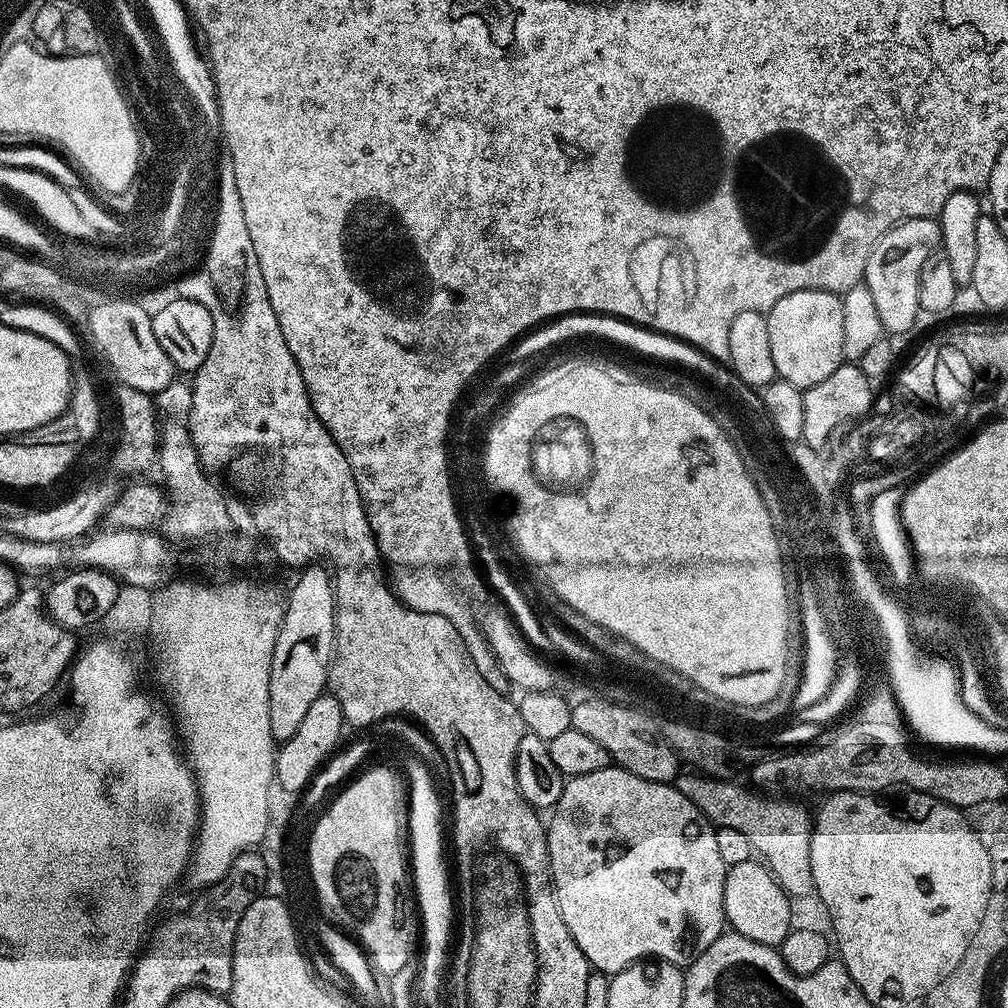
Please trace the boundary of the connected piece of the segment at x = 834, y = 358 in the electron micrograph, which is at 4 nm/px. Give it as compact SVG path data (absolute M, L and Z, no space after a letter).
M798 290L778 298L778 302L766 313L770 330L770 351L774 353L774 366L779 379L800 389L813 388L818 382L826 382L844 359L844 302L837 293L822 290Z

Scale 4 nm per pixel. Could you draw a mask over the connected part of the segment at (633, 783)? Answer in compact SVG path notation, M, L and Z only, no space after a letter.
M609 766L602 770L594 770L594 774L573 776L567 781L560 795L560 800L551 813L552 821L547 821L548 863L552 869L552 887L556 889L556 901L560 907L562 918L582 954L595 971L615 974L635 964L638 960L655 958L668 960L677 966L687 966L700 956L722 935L726 928L724 918L724 873L726 866L718 855L716 828L705 816L671 783L650 782L646 778L638 778L638 774L630 774L630 770L619 766Z

